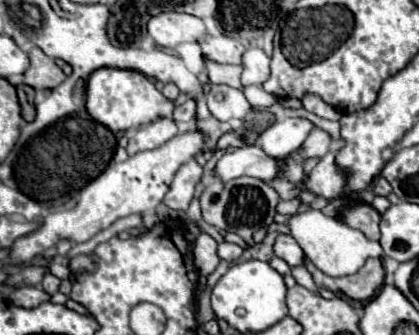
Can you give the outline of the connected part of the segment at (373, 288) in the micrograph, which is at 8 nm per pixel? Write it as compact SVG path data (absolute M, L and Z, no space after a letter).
M305 258L305 268L311 272L317 286L329 288L333 292L343 292L345 296L359 300L359 302L373 298L379 292L379 288L383 286L383 276L385 276L383 270L373 270L369 274L361 274L361 276L357 274L355 278L331 278L331 276L319 272L317 268L313 268L313 264L307 258Z

